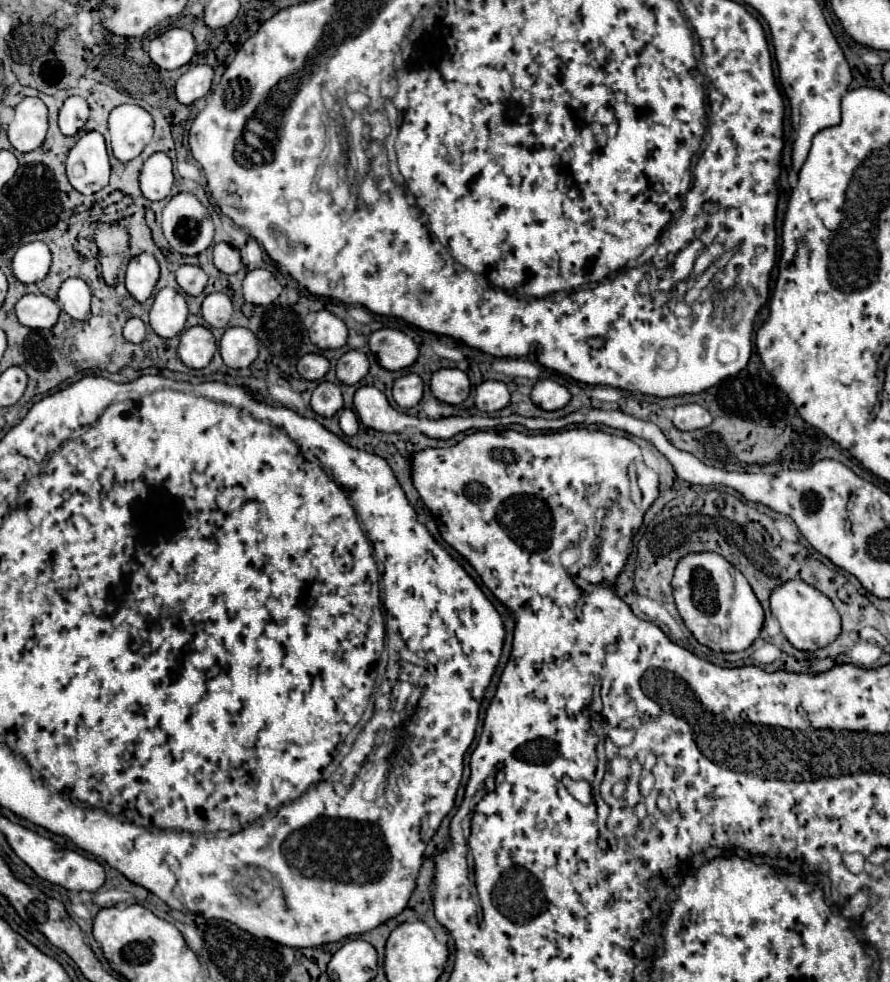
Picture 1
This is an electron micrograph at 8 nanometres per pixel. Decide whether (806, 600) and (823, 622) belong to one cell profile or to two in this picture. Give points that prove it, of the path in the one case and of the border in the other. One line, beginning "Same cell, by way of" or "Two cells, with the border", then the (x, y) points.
Same cell, by way of (818, 608)

